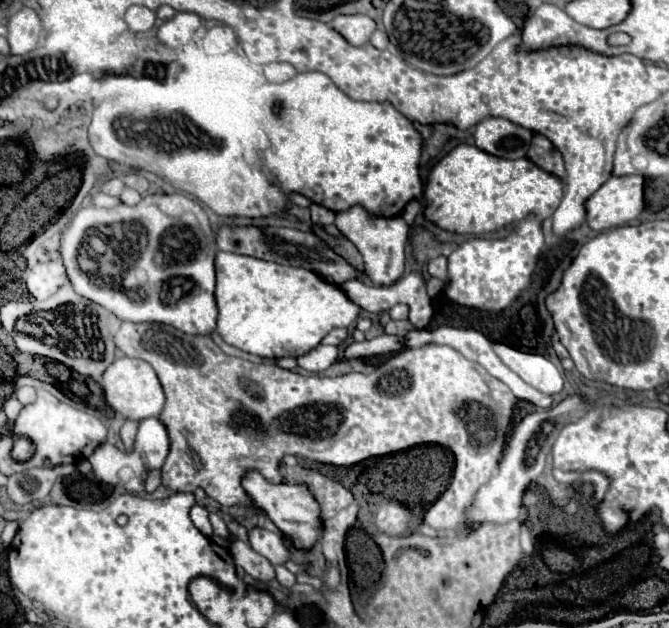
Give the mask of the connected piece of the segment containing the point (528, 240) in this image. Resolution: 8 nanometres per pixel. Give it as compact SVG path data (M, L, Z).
M528 216L516 230L502 240L482 240L472 238L458 246L450 256L450 272L446 278L446 296L462 306L500 312L510 306L510 302L530 284L530 276L536 268L538 254L544 246L544 236L540 230L540 220Z

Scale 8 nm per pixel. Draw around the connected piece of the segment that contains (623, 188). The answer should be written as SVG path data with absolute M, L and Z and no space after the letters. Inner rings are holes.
M610 176L588 200L586 200L586 224L600 232L614 226L622 226L634 220L644 208L644 178L642 176Z

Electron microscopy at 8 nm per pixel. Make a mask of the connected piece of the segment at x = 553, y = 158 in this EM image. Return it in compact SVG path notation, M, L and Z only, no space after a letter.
M540 134L534 136L534 142L530 146L528 158L534 164L538 164L544 172L548 172L552 176L558 176L558 178L564 178L564 162L562 162L562 156L560 156L560 152L556 152L552 148L552 144L544 136L540 136Z

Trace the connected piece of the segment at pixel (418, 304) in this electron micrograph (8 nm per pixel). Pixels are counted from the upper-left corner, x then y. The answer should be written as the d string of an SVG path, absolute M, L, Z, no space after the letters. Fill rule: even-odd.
M408 274L404 278L400 278L398 282L390 284L390 286L368 286L360 280L348 280L342 284L342 290L346 292L346 296L358 304L362 310L370 312L370 314L378 314L378 312L386 312L390 310L390 318L392 320L406 320L408 318L408 308L410 308L410 322L414 328L424 328L430 318L432 318L432 306L430 306L430 296L426 294L426 284L422 280L420 274Z

